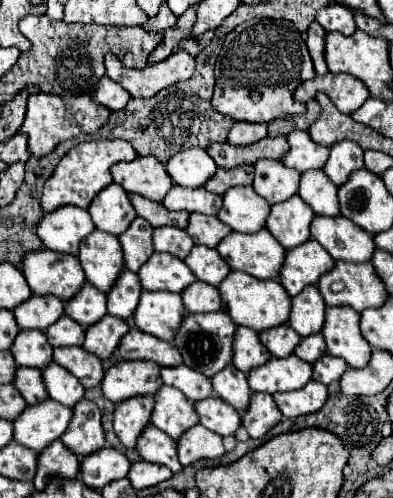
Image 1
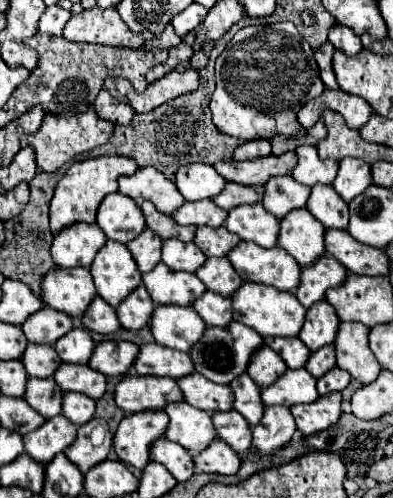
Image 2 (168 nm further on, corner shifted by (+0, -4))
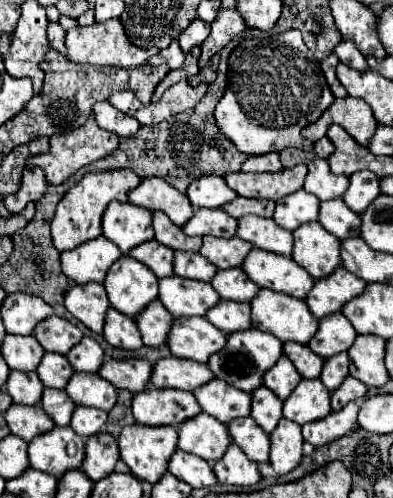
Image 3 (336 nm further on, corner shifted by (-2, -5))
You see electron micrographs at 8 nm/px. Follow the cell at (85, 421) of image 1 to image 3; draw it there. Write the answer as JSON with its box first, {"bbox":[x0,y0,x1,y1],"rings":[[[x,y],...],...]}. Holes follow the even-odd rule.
{"bbox":[82,432,118,482],"rings":[[[100,432],[90,436],[86,442],[86,458],[82,462],[82,470],[96,482],[114,470],[118,458],[116,438],[108,432]]]}

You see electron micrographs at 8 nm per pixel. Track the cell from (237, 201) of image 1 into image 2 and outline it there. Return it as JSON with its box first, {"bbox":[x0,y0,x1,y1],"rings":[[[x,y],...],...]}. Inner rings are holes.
{"bbox":[224,203,280,249],"rings":[[[260,203],[232,209],[224,227],[236,233],[242,241],[252,241],[264,249],[272,249],[278,243],[280,221],[272,217]]]}

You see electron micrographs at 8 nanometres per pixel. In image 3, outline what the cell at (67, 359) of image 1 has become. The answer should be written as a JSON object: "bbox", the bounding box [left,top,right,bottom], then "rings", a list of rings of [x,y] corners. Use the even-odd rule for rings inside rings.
{"bbox":[64,372,116,410],"rings":[[[74,372],[64,388],[68,396],[78,406],[94,406],[100,410],[110,410],[116,404],[116,390],[100,374]]]}

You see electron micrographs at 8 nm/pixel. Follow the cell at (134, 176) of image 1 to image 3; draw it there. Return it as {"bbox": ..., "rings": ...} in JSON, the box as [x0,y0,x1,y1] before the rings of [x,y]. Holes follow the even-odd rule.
{"bbox":[128,178,194,226],"rings":[[[144,178],[128,192],[128,200],[146,210],[162,210],[178,226],[184,226],[194,214],[186,194],[174,190],[174,186],[162,178]]]}

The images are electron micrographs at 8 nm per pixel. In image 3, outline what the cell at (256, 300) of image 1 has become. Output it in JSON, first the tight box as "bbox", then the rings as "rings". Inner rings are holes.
{"bbox":[250,288,318,344],"rings":[[[260,288],[258,294],[252,298],[250,306],[252,306],[252,328],[258,328],[262,332],[270,332],[278,340],[282,340],[282,342],[292,340],[292,342],[308,344],[310,338],[314,336],[314,332],[318,330],[316,328],[318,326],[318,320],[310,314],[306,302],[300,300],[300,298],[274,292],[270,288]]]}

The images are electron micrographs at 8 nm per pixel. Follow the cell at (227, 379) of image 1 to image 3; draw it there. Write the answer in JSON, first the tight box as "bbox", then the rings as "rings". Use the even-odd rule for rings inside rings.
{"bbox":[250,386,282,434],"rings":[[[260,386],[252,392],[250,416],[266,434],[270,434],[278,424],[278,420],[282,418],[282,400],[278,400],[276,394],[266,386]]]}

